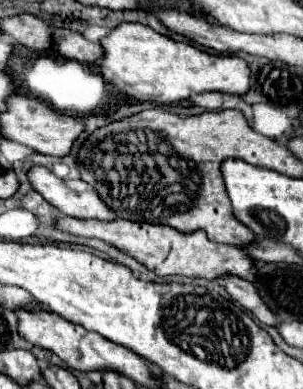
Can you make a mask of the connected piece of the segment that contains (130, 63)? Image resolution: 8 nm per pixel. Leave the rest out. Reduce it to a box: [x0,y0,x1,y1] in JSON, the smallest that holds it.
[99,22,249,104]

